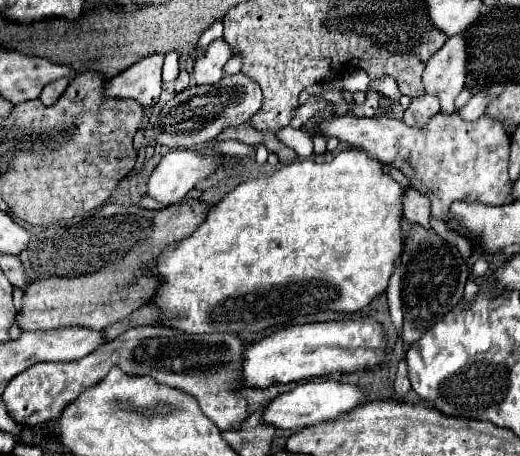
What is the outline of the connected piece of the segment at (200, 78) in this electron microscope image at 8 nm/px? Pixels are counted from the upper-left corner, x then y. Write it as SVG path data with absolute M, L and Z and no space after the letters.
M215 40L207 46L203 54L193 54L195 58L195 68L193 68L193 78L197 84L215 84L217 80L223 78L223 66L231 58L229 46L225 40Z

